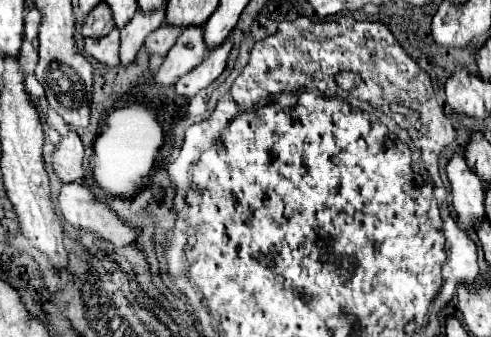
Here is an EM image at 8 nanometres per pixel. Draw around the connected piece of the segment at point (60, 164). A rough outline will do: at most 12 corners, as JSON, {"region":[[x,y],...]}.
{"region":[[61,136],[51,164],[61,182],[83,178],[83,144]]}

